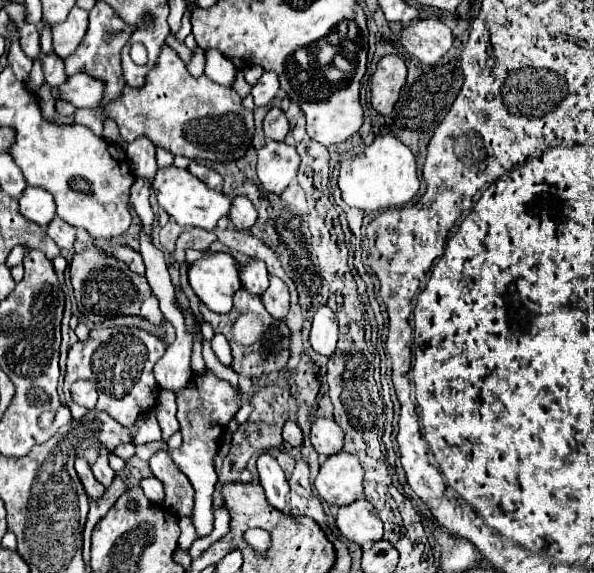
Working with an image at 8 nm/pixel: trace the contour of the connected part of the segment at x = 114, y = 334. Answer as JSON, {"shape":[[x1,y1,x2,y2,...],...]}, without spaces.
{"shape":[[94,328,90,332,88,340,82,340,82,342,78,340,68,350,64,394,66,394,66,404,72,410,72,416,78,420,84,416,84,408,78,406,70,396,70,386,76,380,84,378,84,380,90,380,96,384,96,390,98,390,96,410,110,414,122,426,132,426,142,412,156,406,158,384,154,380,152,368,164,352,166,352,164,340,148,334,146,330,140,330,140,328,136,328,136,330,132,330,132,328]]}

